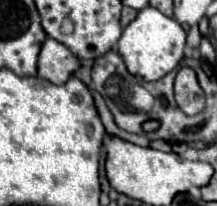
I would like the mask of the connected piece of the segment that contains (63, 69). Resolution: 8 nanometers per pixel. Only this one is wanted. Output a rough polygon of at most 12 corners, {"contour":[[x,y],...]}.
{"contour":[[45,39],[37,77],[63,85],[79,59],[63,43]]}

